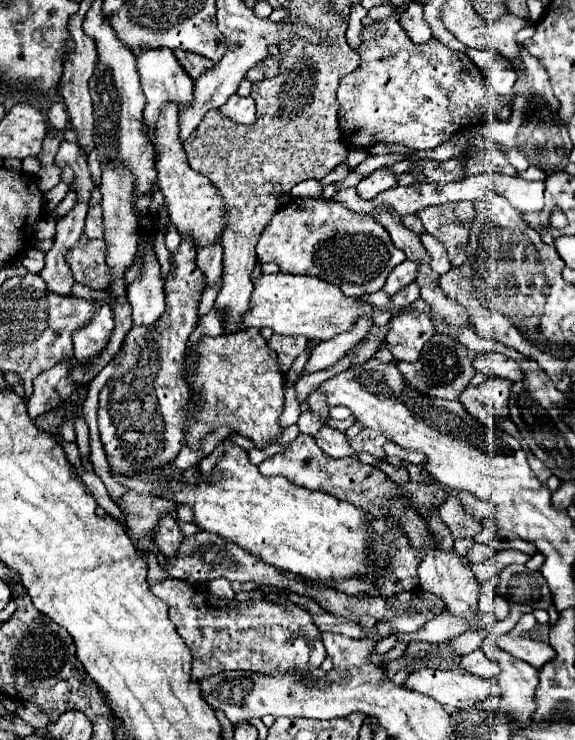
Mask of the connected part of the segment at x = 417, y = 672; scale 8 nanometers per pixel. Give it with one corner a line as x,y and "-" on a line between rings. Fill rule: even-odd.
414,669
404,685
410,691
418,691
422,695
432,697
446,709
466,709
466,703
484,701
492,687
496,687
488,679
472,677
460,671
440,671
440,669

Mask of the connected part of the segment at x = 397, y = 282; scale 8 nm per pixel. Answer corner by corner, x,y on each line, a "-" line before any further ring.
404,261
404,263
396,265
392,269
392,273
388,275
386,285
382,287
382,291
386,291
388,295
398,293
400,289
404,289
406,285
410,285
416,279
416,273
418,273
418,265
412,263
412,261

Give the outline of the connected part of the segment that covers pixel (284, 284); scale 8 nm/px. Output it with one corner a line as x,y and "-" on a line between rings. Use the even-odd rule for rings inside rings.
278,273
278,275
260,275
254,281
250,309
246,311
246,319
240,323
240,327
242,329
270,327
278,335
290,335
290,337
304,335
312,341
326,341
338,333
348,331
362,315
372,315
374,325
378,327
388,325
388,321
392,319
392,313
382,313
368,303
344,297
336,285
330,285
326,281
308,275

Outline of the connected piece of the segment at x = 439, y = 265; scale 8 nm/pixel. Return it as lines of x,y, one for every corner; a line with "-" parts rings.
422,235
422,245
426,247
426,251
428,251
428,255
430,255
430,265
432,265
432,269
438,273
438,275
444,275
444,273
448,273
450,271
450,261
448,261
448,255
446,255
446,251
444,251
444,247
440,245
440,241
436,239
436,237
432,237
432,235

